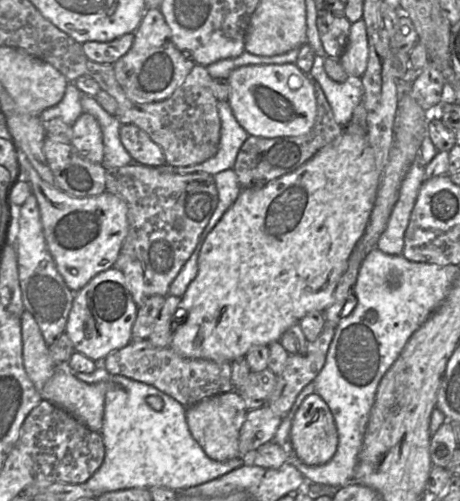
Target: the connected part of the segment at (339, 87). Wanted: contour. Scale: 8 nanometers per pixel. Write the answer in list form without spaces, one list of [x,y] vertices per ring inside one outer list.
[[[315,55],[309,76],[321,86],[335,121],[344,127],[350,121],[354,108],[363,99],[363,87],[360,78],[349,78],[344,83],[333,81],[324,69],[326,58]]]

